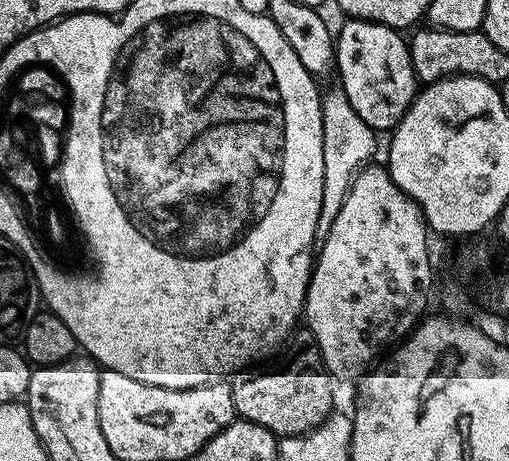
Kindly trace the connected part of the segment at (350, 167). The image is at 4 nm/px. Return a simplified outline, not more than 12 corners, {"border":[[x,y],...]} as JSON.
{"border":[[325,89],[322,212],[334,224],[358,171],[375,159],[377,131],[344,89]]}

